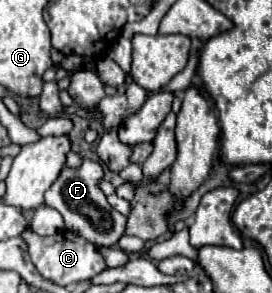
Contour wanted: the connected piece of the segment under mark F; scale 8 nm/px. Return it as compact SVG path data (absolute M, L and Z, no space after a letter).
M83 158L79 168L63 166L59 178L45 192L45 204L55 208L63 216L67 230L77 232L95 246L115 246L117 240L125 234L127 218L109 206L107 196L99 188L101 180L103 180L103 168L99 162L91 158Z

